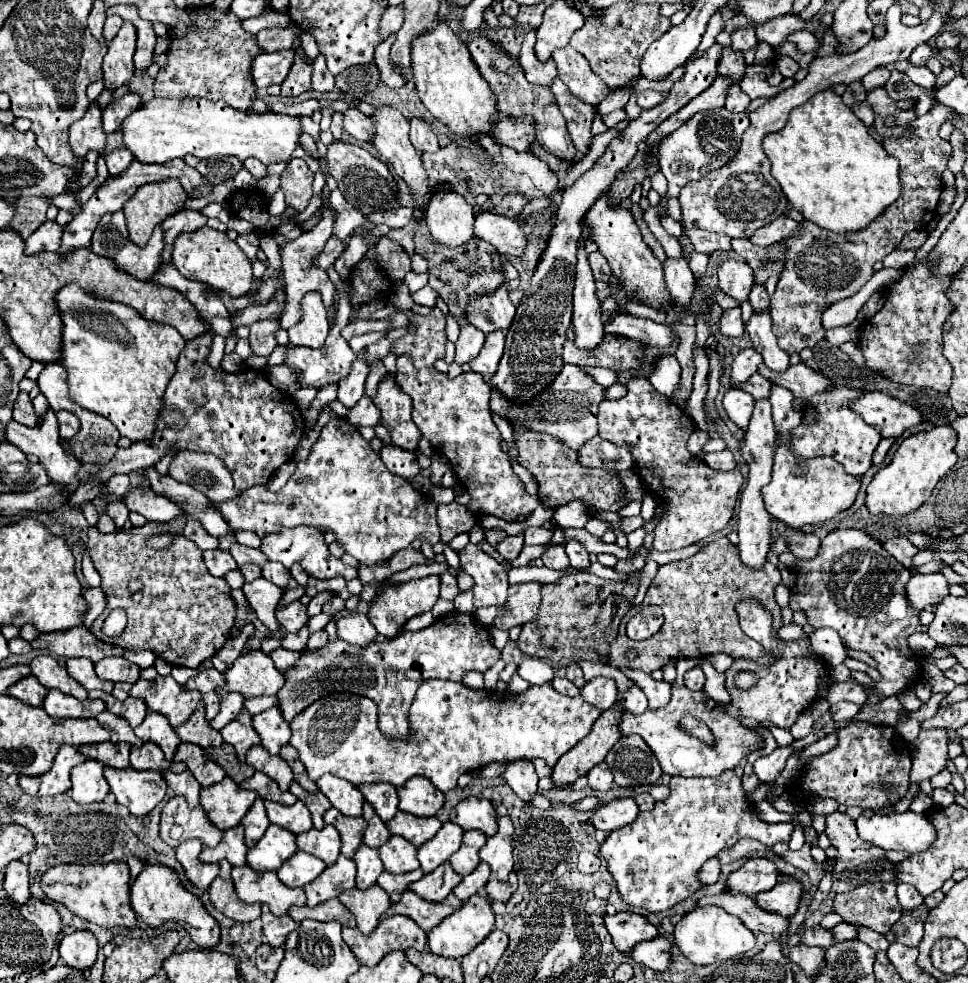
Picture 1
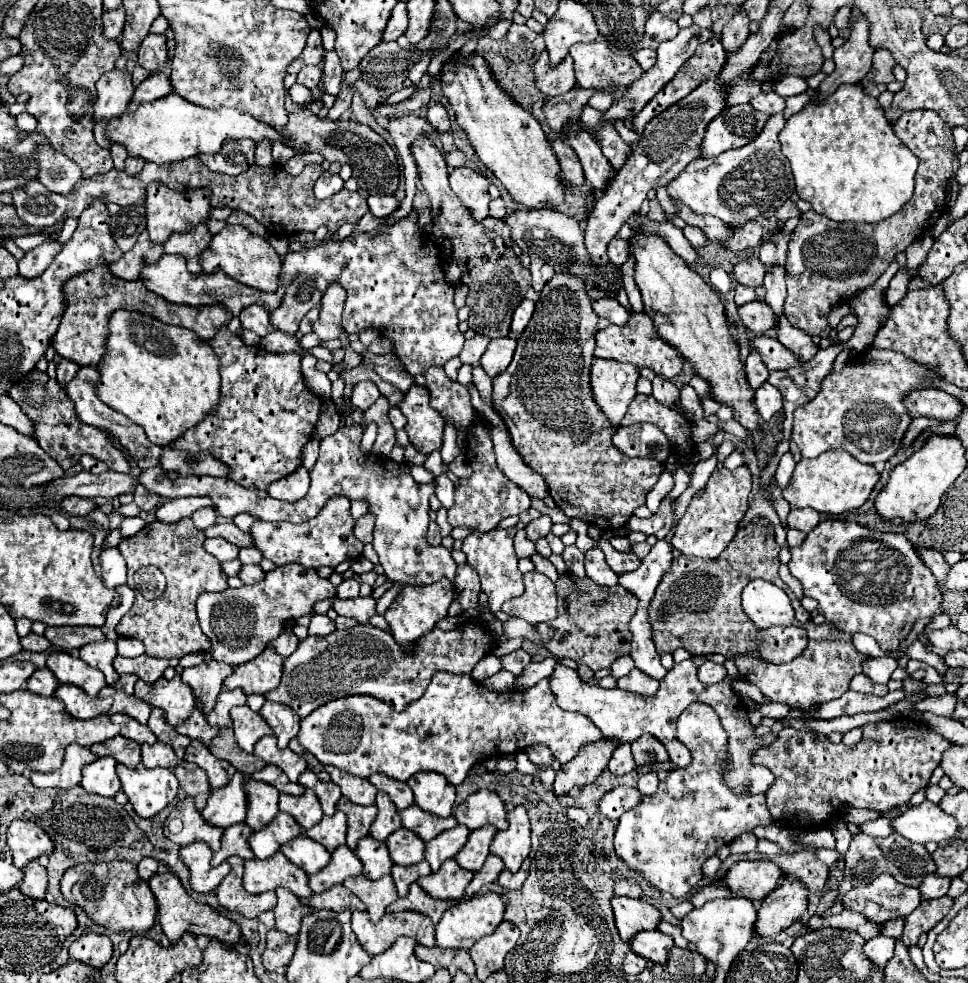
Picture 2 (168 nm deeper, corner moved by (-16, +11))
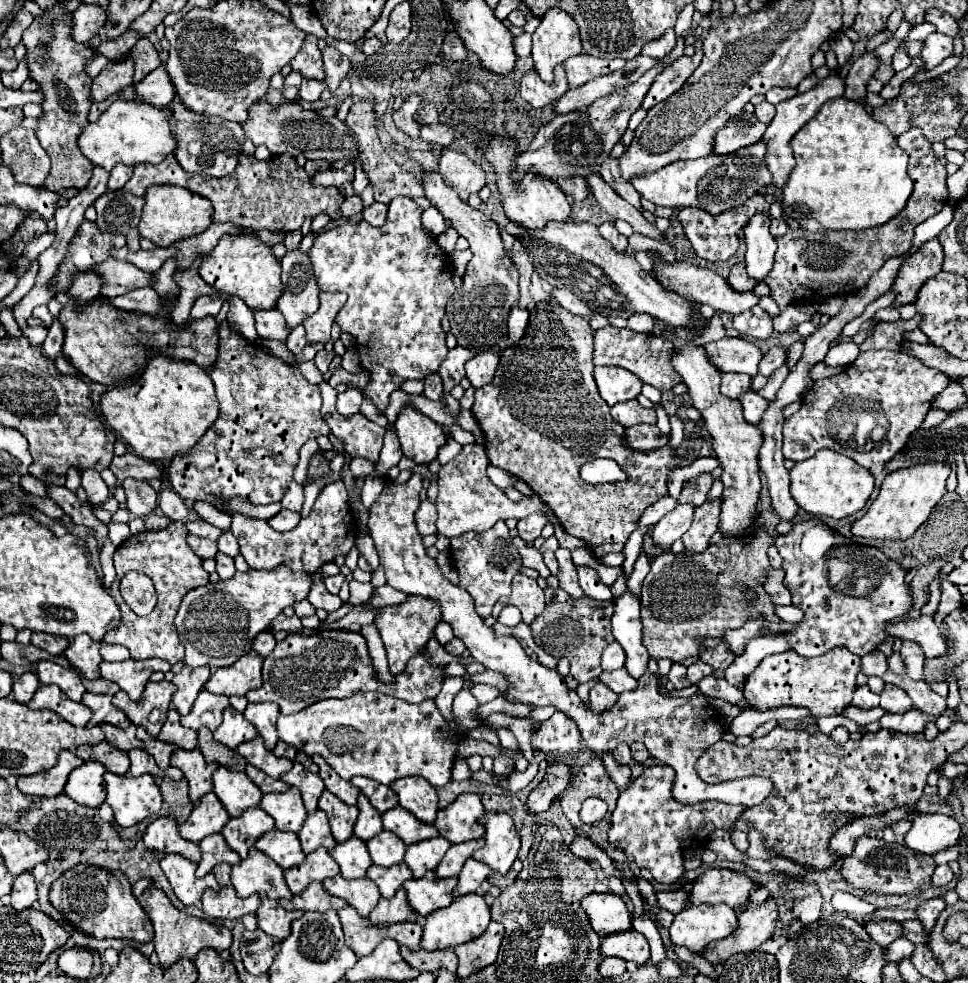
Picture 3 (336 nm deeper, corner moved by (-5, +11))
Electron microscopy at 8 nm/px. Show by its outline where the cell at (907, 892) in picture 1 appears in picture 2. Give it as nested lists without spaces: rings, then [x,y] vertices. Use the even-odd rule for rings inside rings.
[[[928,874],[928,876],[924,878],[922,886],[920,886],[920,894],[922,894],[924,898],[928,898],[928,900],[932,900],[932,898],[942,898],[942,896],[948,892],[950,882],[952,882],[952,878],[948,878],[948,876]]]

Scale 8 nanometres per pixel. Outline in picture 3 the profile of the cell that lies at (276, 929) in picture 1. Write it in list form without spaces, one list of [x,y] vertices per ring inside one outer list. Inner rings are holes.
[[[261,894],[261,906],[257,910],[257,926],[263,932],[267,932],[267,934],[271,934],[271,936],[275,936],[279,940],[283,940],[283,938],[289,936],[291,922],[297,920],[301,914],[303,914],[301,910],[289,912],[277,900]]]

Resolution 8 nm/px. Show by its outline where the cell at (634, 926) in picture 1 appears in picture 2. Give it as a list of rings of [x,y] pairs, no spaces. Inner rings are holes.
[[[612,896],[612,910],[618,934],[624,942],[630,942],[632,936],[642,930],[654,930],[662,918],[652,904],[624,896]]]

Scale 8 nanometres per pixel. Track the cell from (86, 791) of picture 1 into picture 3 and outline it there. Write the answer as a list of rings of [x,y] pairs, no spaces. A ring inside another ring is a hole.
[[[85,762],[75,768],[65,784],[65,794],[83,806],[101,806],[105,802],[103,784],[105,766],[99,762]]]

